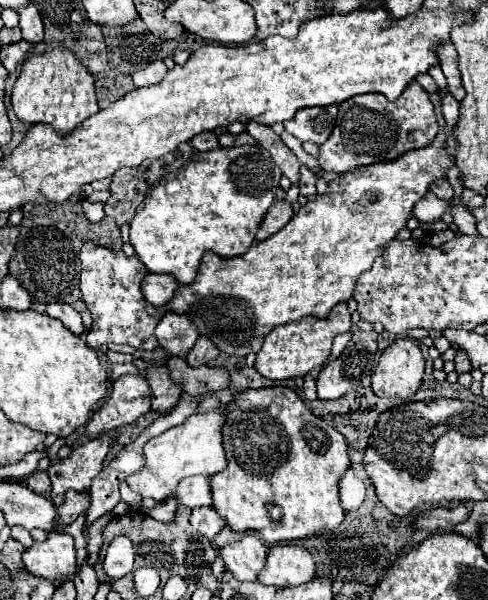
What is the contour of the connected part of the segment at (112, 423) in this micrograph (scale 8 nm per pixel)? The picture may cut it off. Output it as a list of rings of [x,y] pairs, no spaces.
[[[122,376],[114,382],[110,396],[104,400],[102,408],[94,412],[86,426],[90,438],[114,430],[124,424],[136,422],[142,414],[150,410],[152,390],[144,376]]]

